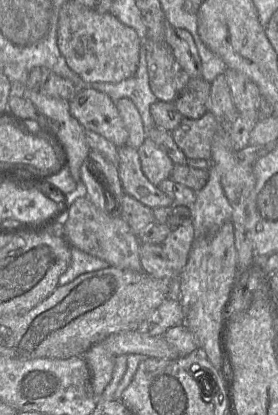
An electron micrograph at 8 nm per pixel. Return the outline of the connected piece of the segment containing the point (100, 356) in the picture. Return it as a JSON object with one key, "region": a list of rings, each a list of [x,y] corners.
{"region":[[[97,343],[91,346],[83,357],[91,373],[94,394],[101,395],[112,379],[116,356]]]}

